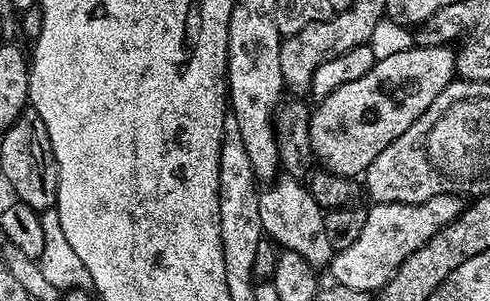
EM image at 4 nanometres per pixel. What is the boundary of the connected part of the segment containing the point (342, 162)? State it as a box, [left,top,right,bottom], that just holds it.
[310,44,456,178]

